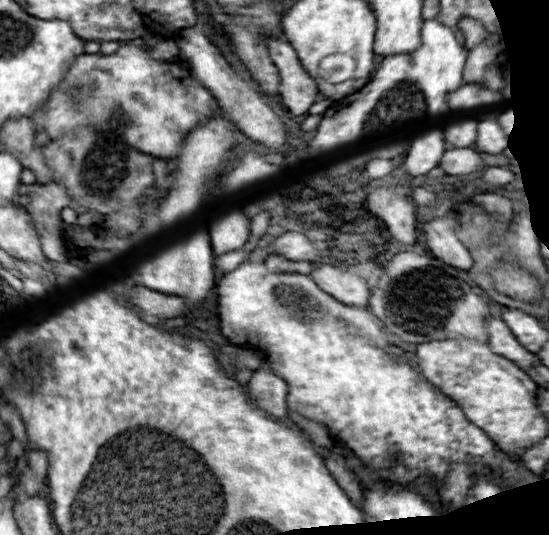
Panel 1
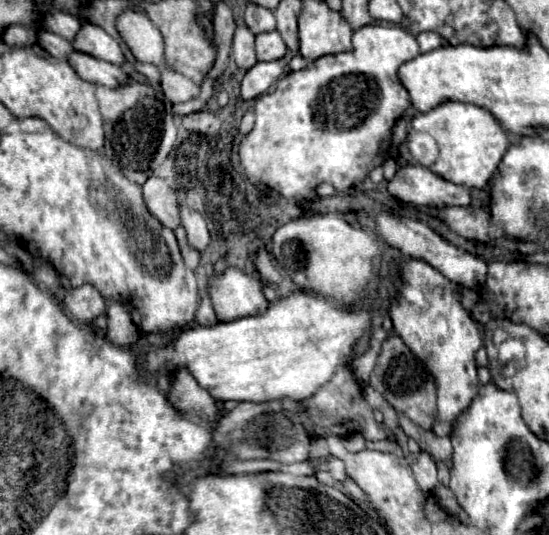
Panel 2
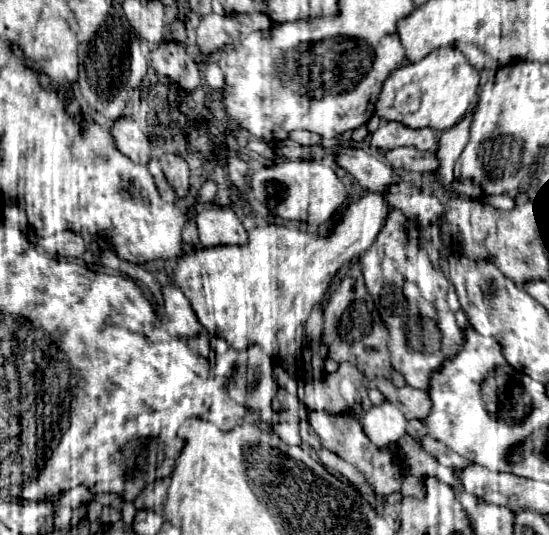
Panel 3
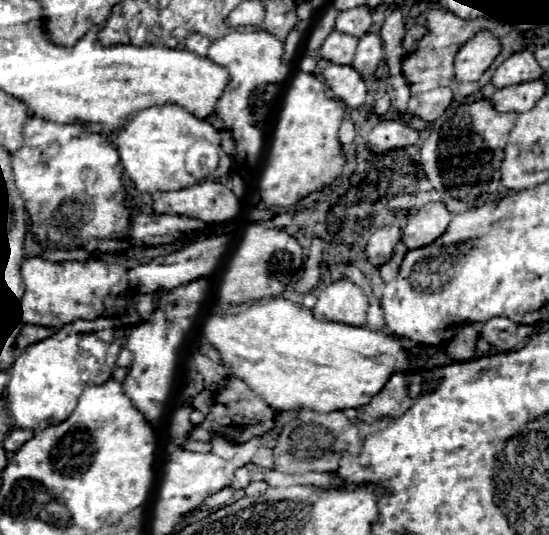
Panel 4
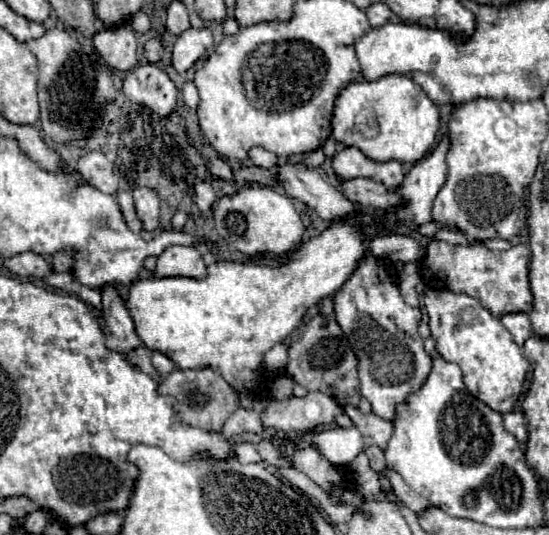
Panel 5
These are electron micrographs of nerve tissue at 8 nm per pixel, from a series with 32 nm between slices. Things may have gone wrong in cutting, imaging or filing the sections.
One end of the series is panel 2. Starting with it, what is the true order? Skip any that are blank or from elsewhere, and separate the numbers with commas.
2, 4, 1, 3, 5

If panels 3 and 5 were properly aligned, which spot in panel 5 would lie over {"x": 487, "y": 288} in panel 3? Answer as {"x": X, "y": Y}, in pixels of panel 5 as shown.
{"x": 462, "y": 317}

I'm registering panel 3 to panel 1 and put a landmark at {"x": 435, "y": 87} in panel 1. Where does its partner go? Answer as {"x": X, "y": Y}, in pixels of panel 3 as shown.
{"x": 351, "y": 22}

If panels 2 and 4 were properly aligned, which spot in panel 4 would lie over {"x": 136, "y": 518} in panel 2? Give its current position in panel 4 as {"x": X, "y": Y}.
{"x": 426, "y": 529}

